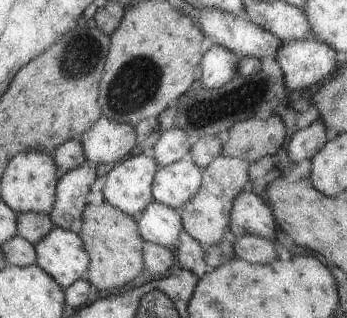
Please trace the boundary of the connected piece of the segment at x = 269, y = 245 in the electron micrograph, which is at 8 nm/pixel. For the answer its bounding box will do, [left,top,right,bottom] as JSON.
[233,235,279,264]

